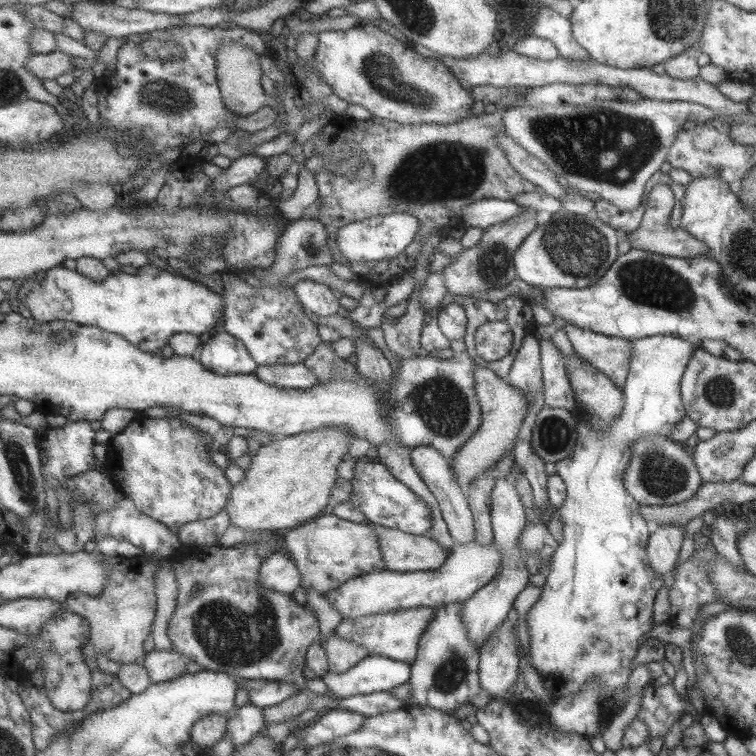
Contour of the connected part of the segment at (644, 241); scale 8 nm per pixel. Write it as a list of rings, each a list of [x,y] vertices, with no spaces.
[[[660,184],[646,193],[644,200],[645,212],[638,230],[628,233],[628,242],[637,250],[644,250],[656,255],[673,256],[676,258],[712,257],[711,251],[700,240],[691,236],[682,227],[670,226],[669,211],[674,208],[676,198],[668,186]]]

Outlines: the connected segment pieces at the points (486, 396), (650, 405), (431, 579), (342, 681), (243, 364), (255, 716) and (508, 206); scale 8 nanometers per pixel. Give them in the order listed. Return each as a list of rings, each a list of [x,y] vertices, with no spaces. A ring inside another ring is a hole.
[[[476,365],[474,379],[477,397],[482,409],[482,424],[474,432],[473,438],[450,460],[452,471],[454,471],[458,482],[463,476],[468,477],[470,482],[478,479],[490,467],[495,468],[505,454],[514,452],[520,425],[522,425],[526,411],[530,407],[528,404],[530,400],[524,396],[524,392],[512,387],[506,379],[498,377],[492,369]]]
[[[662,334],[631,342],[630,372],[621,388],[626,398],[622,411],[604,429],[594,429],[590,421],[579,419],[576,428],[578,440],[572,452],[566,458],[555,462],[556,473],[564,479],[567,488],[566,500],[559,509],[564,539],[552,554],[542,595],[526,616],[529,635],[528,657],[544,681],[544,688],[550,694],[550,700],[557,701],[562,696],[576,694],[584,688],[588,680],[598,678],[602,682],[600,724],[604,725],[610,725],[621,712],[620,704],[626,700],[628,678],[633,671],[632,661],[655,626],[654,602],[663,586],[662,576],[650,566],[646,552],[650,538],[647,519],[640,513],[641,504],[626,491],[622,476],[630,460],[630,446],[636,440],[646,436],[668,437],[676,428],[676,424],[686,417],[681,397],[681,381],[690,357],[696,349],[700,349],[680,336]],[[626,603],[632,603],[638,608],[638,614],[628,620],[622,614],[622,605]]]
[[[474,540],[472,543],[456,543],[449,558],[440,568],[432,571],[397,572],[390,569],[377,571],[367,576],[350,580],[344,587],[326,594],[327,598],[337,606],[344,614],[345,620],[357,620],[366,616],[377,616],[386,612],[406,611],[417,607],[439,607],[447,606],[451,603],[462,603],[469,600],[480,588],[486,587],[494,576],[498,575],[502,568],[502,553],[498,551],[498,545],[492,542],[490,545],[481,545]]]
[[[371,656],[348,672],[328,672],[323,677],[333,696],[350,698],[359,694],[372,694],[394,690],[412,678],[411,664],[386,656]]]
[[[226,330],[202,346],[200,360],[220,375],[255,375],[260,366],[245,341]]]
[[[252,702],[244,705],[229,720],[229,734],[236,749],[250,744],[267,728],[265,709]]]
[[[485,198],[466,204],[462,211],[462,225],[468,227],[478,226],[484,231],[494,224],[508,222],[510,218],[522,214],[522,207],[513,200],[500,200],[498,198]]]

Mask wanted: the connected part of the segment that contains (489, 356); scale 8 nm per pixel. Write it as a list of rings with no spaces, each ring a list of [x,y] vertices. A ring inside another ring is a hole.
[[[486,322],[478,327],[475,334],[475,346],[478,356],[484,362],[503,359],[512,348],[512,327],[506,322]]]

